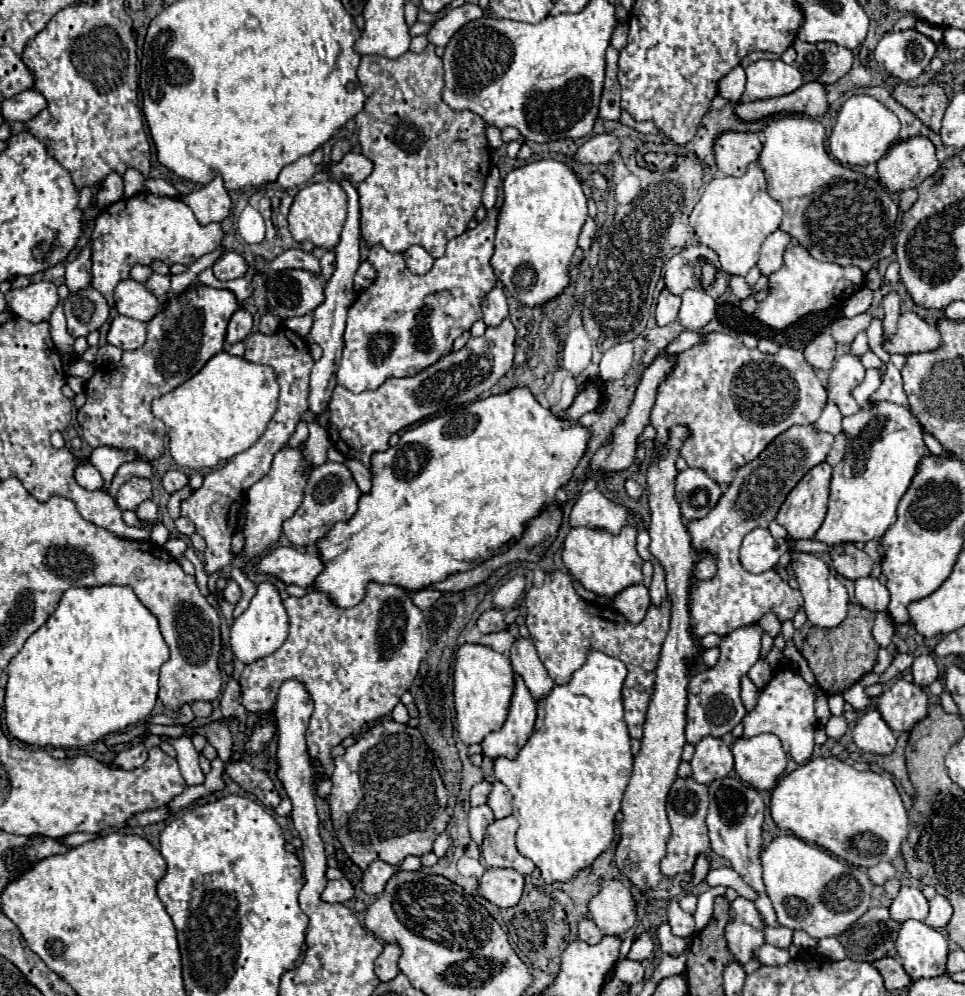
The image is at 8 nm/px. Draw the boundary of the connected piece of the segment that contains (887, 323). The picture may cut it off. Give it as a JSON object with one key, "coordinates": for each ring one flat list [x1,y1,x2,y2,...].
{"coordinates":[[890,290,886,296,884,296,884,302,882,302,882,308,884,308,884,336,890,336,896,332,896,320,900,316,900,294,896,290]]}

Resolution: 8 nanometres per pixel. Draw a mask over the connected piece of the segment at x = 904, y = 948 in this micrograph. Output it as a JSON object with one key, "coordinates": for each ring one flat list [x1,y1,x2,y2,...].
{"coordinates":[[920,920,902,922,896,938,896,950,912,980,946,974,948,942,938,930]]}

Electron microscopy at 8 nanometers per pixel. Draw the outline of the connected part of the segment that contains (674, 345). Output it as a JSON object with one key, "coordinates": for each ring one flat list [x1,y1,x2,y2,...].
{"coordinates":[[684,330,684,332,678,336,678,340,670,342,670,344,664,348,664,352,684,352,684,350,688,350,688,348,692,348,692,346,704,342,704,338,706,338,706,336,704,336,702,332]]}

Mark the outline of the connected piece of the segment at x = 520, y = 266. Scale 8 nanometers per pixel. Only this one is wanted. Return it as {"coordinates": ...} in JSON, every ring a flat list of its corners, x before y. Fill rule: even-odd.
{"coordinates":[[536,160,514,168,504,178,502,188,504,202,498,214,496,248,490,264,514,300,538,306,558,296,570,282,568,264,588,218,586,196,574,170,558,160]]}

